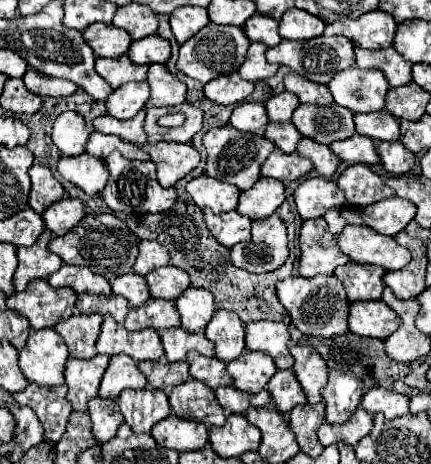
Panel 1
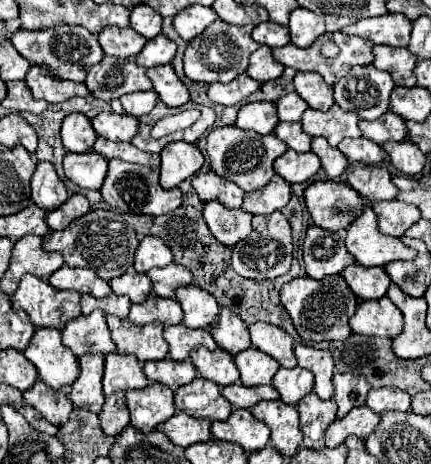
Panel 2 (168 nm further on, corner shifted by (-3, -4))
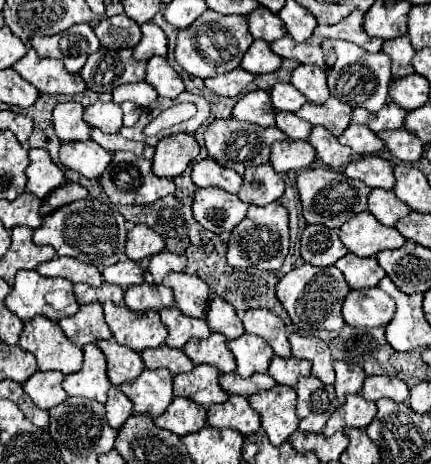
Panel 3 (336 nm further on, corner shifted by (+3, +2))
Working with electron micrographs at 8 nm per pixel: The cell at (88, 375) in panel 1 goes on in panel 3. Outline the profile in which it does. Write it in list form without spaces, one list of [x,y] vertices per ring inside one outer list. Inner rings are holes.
[[[88,344],[82,350],[84,350],[84,366],[78,372],[66,376],[62,382],[62,388],[66,390],[68,396],[92,398],[104,404],[106,392],[110,388],[104,354],[98,350],[96,344]]]

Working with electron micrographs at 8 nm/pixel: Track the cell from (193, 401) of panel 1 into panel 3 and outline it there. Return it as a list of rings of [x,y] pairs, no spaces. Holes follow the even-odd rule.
[[[208,364],[194,366],[190,372],[174,376],[174,396],[184,396],[204,408],[228,400],[228,394],[220,390],[218,370]]]

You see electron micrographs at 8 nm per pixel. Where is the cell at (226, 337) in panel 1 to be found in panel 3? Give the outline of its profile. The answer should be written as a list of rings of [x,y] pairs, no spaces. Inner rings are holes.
[[[216,294],[210,296],[210,306],[208,306],[206,322],[208,322],[212,332],[220,332],[228,340],[236,340],[236,338],[240,338],[244,334],[242,322],[236,316],[234,306],[228,304],[224,298],[220,298]]]

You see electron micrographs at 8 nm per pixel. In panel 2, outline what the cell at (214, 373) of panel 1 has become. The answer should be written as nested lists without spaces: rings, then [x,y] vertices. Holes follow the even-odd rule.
[[[194,348],[190,352],[192,364],[198,368],[202,378],[214,380],[218,386],[228,386],[238,382],[238,368],[234,364],[234,358],[230,352],[216,348],[214,352],[208,352],[208,348]]]

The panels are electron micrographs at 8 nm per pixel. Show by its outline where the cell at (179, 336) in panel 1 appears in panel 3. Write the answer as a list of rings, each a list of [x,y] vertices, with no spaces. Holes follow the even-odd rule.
[[[176,306],[160,312],[160,318],[162,318],[162,324],[168,328],[166,346],[170,346],[170,348],[182,348],[190,338],[208,338],[210,336],[210,328],[208,328],[206,320],[188,318],[188,316],[180,314],[180,310],[176,310]]]

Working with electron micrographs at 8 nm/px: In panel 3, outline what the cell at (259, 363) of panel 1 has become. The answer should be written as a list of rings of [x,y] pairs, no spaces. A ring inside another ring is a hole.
[[[242,334],[240,338],[230,340],[228,348],[236,358],[236,374],[242,378],[250,378],[256,372],[268,372],[274,358],[268,342],[254,334]]]

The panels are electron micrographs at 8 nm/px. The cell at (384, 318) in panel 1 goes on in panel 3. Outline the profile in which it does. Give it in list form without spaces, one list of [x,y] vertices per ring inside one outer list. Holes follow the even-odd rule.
[[[378,286],[368,290],[352,290],[342,306],[342,316],[350,326],[386,326],[396,312],[396,302]]]

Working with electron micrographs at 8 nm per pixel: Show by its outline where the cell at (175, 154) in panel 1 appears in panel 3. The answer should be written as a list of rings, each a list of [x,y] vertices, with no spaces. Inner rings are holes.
[[[176,134],[162,138],[156,144],[156,154],[152,158],[152,172],[160,178],[180,176],[188,164],[200,154],[200,146],[190,134]]]

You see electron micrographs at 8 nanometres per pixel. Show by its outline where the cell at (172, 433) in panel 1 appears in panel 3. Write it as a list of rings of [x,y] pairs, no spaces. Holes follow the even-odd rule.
[[[174,398],[168,410],[162,416],[158,416],[154,424],[178,436],[194,434],[206,426],[206,408],[196,406],[188,398]]]

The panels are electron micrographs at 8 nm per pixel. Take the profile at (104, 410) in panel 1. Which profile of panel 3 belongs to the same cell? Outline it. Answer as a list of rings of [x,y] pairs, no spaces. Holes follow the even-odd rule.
[[[112,386],[108,390],[108,400],[106,400],[106,420],[112,428],[120,428],[124,420],[132,414],[132,402],[122,394],[120,388]]]

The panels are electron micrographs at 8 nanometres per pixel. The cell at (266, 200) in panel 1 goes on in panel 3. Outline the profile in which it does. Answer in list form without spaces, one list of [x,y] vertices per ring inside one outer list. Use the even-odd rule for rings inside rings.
[[[270,164],[248,168],[244,174],[242,188],[238,192],[238,196],[244,202],[258,206],[276,202],[282,194],[284,194],[284,180]]]

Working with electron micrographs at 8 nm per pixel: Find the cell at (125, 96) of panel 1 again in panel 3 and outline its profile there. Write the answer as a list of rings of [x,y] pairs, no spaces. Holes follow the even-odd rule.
[[[148,82],[118,86],[118,88],[112,92],[112,96],[114,96],[114,102],[116,102],[116,104],[122,104],[122,102],[130,100],[130,102],[134,102],[134,104],[140,106],[140,108],[150,106],[150,104],[158,98],[156,90],[154,90]]]

